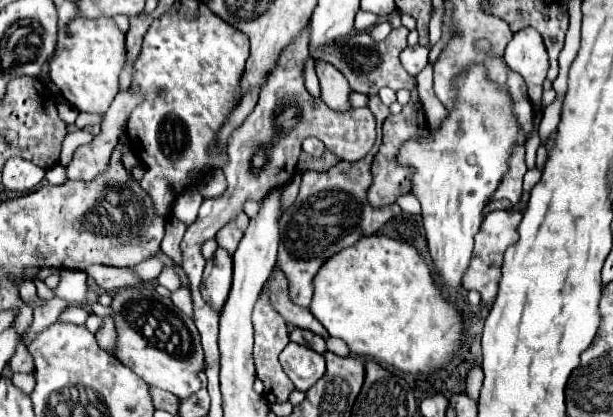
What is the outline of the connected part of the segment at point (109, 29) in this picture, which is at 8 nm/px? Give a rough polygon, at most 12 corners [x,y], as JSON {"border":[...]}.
{"border":[[112,19],[58,31],[50,79],[78,111],[118,93],[124,33]]}

